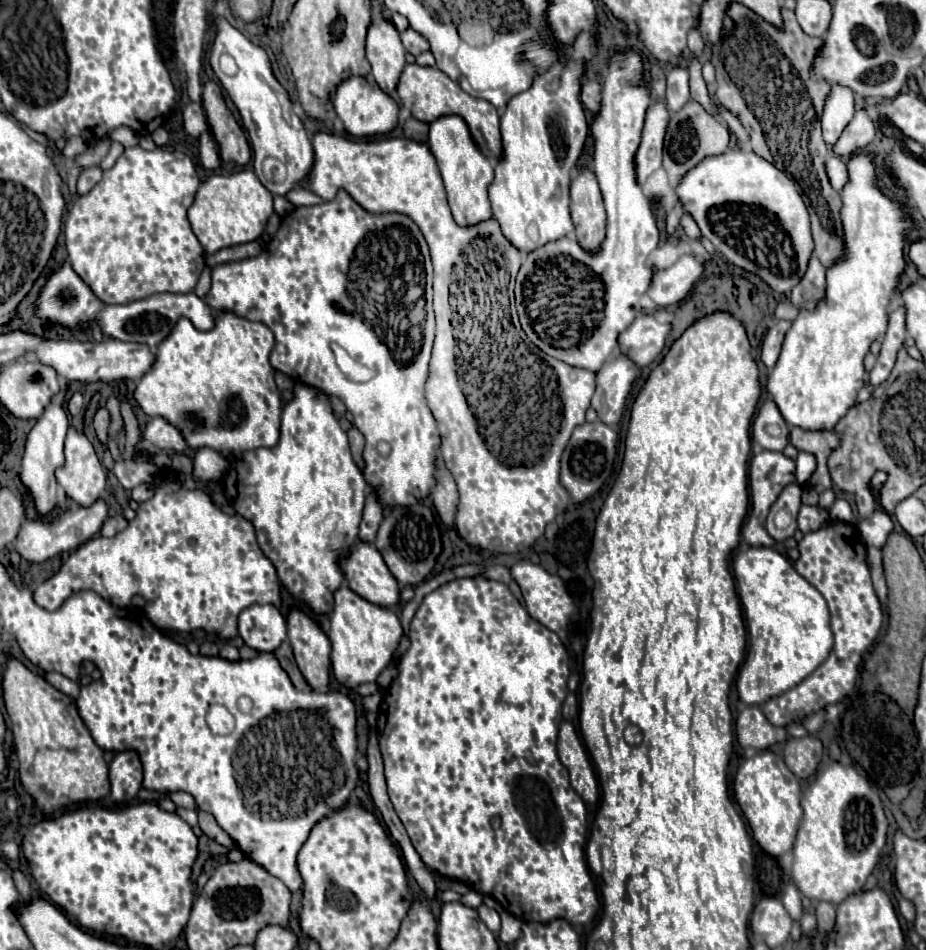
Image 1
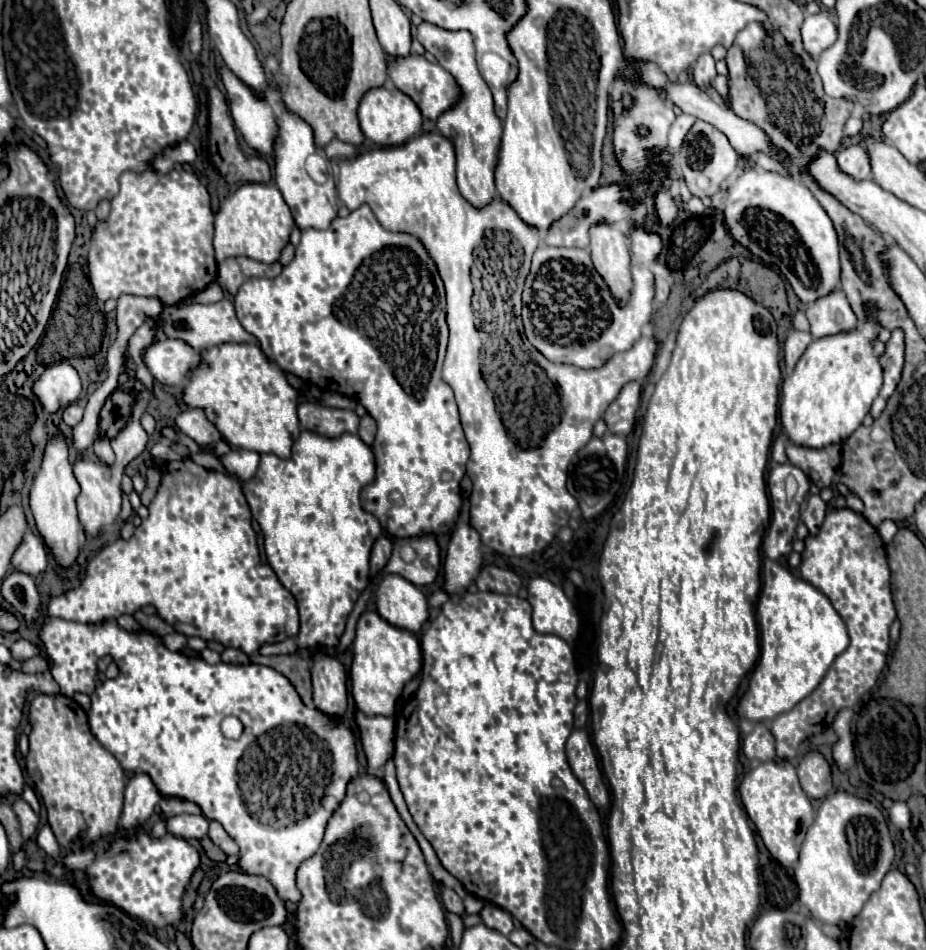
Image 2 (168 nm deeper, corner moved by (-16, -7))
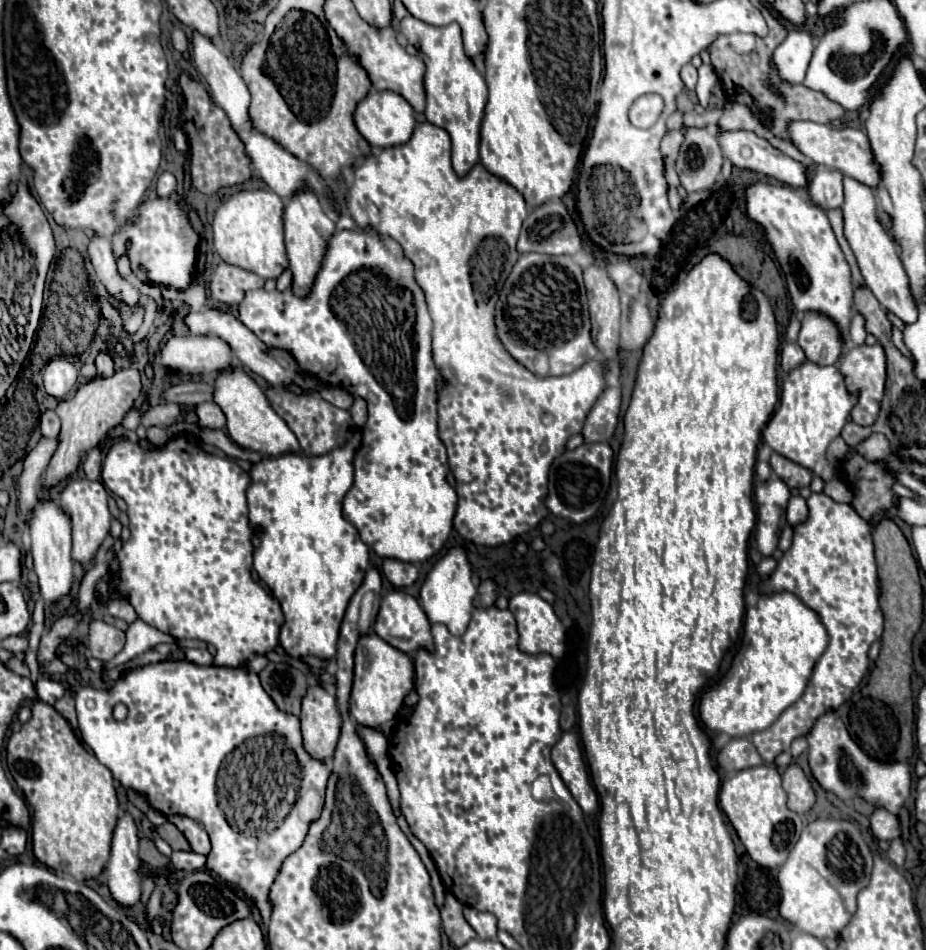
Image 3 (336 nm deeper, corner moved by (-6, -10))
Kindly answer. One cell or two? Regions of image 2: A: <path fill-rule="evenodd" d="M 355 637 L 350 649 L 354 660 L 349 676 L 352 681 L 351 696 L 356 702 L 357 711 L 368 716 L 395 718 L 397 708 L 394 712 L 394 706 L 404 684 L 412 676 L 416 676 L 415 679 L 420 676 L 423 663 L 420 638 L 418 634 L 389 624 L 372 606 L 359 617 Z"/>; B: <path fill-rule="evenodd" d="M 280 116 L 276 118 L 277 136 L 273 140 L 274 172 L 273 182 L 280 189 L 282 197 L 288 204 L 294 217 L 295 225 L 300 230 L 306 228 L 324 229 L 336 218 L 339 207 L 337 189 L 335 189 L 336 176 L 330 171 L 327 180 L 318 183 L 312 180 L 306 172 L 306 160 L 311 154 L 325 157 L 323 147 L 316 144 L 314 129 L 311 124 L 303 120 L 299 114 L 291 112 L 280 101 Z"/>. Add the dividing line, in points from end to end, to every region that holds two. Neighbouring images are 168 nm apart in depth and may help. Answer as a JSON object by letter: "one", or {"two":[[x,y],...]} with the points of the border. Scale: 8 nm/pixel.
{"A":"one","B":"one"}

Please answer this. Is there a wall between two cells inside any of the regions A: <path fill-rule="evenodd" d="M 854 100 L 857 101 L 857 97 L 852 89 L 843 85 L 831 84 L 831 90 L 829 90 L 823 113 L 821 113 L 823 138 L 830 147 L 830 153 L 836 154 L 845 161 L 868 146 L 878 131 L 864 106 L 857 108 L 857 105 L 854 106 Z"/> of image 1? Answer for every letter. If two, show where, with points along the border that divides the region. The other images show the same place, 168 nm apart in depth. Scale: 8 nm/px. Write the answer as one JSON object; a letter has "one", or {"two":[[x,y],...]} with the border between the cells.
{"A":{"two":[[857,108],[835,142],[829,146]]}}

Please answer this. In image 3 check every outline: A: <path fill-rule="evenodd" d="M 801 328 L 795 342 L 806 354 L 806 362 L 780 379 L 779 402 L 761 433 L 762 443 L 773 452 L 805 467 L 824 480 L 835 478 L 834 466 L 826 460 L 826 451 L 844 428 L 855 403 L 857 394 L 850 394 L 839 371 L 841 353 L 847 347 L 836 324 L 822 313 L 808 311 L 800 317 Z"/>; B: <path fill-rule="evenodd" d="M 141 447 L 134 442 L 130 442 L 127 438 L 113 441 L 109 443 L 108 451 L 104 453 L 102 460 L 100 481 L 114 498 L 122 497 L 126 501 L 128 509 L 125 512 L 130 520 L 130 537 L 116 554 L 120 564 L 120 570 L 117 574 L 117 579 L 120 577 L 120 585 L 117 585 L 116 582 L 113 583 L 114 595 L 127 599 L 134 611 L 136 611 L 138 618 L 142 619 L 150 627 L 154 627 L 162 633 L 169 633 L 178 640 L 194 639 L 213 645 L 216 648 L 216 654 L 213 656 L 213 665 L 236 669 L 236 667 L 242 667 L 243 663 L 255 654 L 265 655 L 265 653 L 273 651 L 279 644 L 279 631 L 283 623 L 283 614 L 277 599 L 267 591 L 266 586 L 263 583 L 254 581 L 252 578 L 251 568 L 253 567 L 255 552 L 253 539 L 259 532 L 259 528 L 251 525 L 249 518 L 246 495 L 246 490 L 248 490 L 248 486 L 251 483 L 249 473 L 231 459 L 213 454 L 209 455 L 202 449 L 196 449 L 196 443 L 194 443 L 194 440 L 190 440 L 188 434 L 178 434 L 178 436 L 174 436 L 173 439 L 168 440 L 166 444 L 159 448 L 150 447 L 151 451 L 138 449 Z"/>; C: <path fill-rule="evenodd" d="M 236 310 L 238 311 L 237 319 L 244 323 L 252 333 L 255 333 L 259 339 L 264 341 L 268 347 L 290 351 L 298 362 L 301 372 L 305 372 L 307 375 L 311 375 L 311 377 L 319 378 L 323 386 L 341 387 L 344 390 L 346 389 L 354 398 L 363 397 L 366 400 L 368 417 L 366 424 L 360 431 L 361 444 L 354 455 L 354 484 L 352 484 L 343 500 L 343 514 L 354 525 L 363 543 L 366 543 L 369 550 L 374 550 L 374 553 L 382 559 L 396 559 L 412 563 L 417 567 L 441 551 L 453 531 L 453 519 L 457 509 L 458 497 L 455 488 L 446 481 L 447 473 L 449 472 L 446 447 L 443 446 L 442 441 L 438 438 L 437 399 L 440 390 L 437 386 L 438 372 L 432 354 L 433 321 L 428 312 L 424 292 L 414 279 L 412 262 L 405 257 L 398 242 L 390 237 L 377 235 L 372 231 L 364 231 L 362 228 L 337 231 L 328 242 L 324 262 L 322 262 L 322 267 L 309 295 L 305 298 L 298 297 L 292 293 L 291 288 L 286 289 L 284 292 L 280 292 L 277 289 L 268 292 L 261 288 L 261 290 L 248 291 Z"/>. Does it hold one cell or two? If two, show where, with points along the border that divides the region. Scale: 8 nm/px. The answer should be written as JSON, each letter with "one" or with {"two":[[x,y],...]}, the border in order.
{"A":{"two":[[807,361],[810,360],[819,365],[837,365]]},"B":"one","C":"one"}

